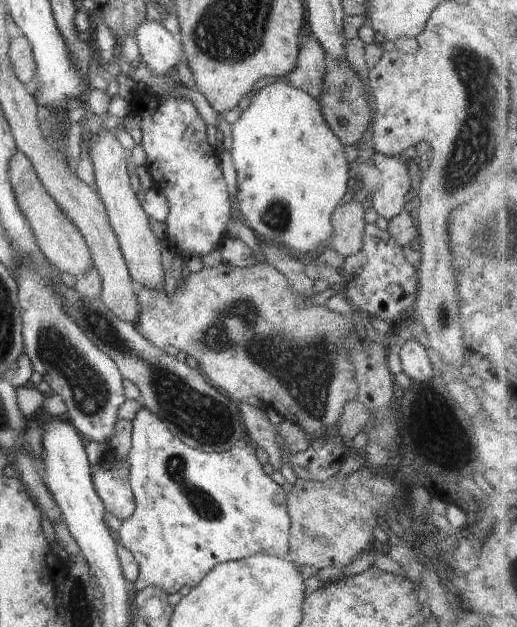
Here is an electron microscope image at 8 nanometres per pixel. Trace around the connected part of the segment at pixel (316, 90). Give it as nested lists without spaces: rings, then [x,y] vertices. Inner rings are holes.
[[[300,32],[296,68],[286,76],[285,81],[319,102],[328,59],[314,36],[303,35]]]

